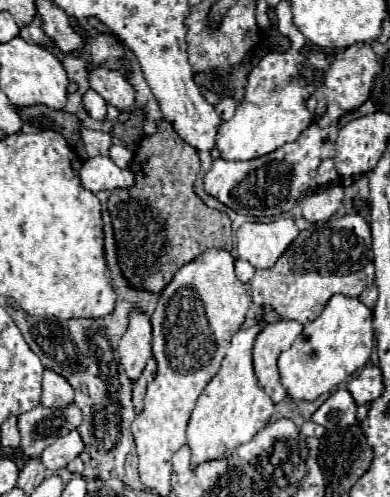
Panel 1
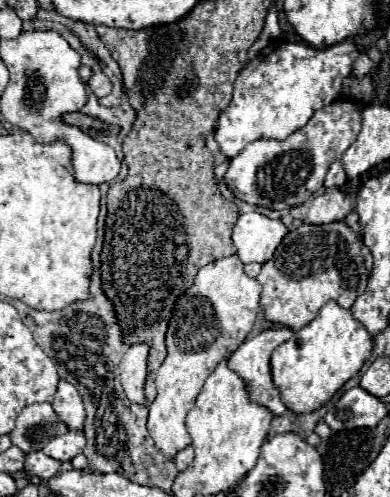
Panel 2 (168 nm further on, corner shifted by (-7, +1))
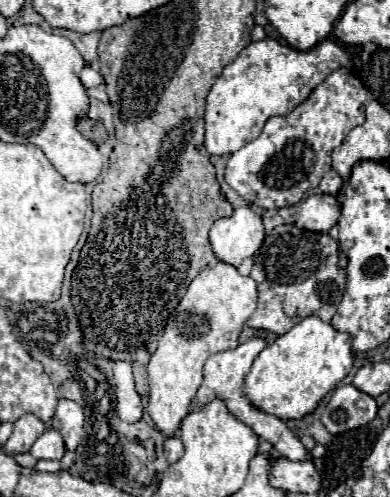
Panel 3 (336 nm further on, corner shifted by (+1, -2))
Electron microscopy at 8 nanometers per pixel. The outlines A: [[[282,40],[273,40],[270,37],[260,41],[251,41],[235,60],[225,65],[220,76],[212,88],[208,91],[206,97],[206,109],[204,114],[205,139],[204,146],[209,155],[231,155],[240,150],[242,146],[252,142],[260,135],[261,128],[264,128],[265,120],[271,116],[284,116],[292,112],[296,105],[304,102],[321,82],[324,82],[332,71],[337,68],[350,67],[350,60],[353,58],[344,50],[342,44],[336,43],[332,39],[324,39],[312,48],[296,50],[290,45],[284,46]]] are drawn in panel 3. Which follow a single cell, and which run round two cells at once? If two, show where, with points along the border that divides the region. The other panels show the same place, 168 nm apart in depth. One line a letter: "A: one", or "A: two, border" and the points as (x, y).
A: one

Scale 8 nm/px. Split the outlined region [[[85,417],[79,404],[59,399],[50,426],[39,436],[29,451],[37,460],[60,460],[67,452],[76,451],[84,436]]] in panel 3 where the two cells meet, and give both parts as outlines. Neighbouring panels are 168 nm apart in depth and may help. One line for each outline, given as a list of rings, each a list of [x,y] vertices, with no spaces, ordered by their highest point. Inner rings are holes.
[[[67,398],[59,399],[50,427],[63,435],[66,451],[76,451],[84,436],[85,417],[79,404]]]
[[[50,426],[47,427],[42,436],[36,439],[29,451],[37,460],[60,460],[65,452],[67,451],[63,435]]]

